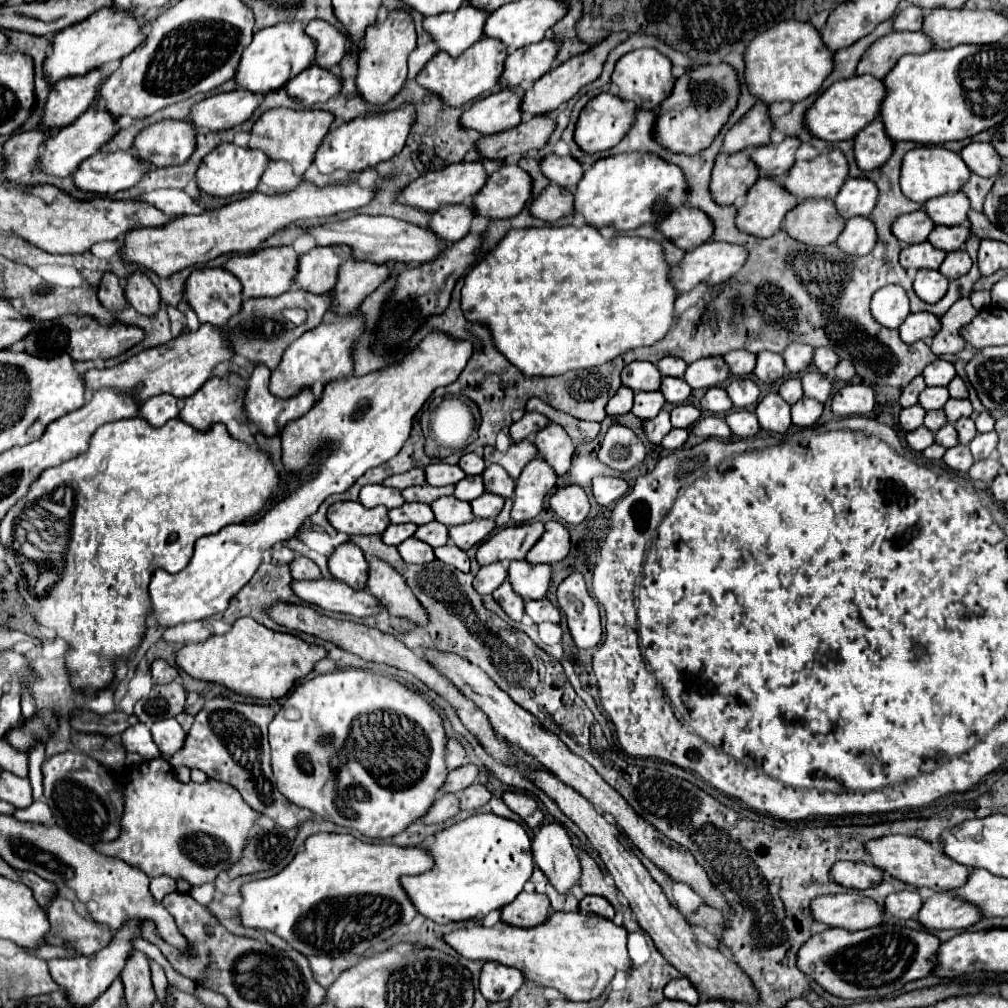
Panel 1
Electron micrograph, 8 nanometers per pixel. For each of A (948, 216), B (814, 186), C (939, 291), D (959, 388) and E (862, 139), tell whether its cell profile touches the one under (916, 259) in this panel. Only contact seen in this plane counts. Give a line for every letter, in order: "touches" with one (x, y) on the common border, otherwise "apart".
A: apart
B: apart
C: touches (928, 268)
D: apart
E: apart

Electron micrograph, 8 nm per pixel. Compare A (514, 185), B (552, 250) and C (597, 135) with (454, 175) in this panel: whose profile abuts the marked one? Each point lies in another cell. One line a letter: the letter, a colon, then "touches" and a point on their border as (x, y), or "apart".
A: touches (481, 189)
B: apart
C: apart

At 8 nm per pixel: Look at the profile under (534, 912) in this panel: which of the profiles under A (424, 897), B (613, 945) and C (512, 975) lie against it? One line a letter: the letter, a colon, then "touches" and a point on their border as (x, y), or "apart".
A: touches (511, 901)
B: touches (530, 926)
C: apart

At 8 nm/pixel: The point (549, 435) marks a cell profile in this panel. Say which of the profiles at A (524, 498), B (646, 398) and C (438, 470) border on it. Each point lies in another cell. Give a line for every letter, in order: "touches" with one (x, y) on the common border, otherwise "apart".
A: touches (549, 464)
B: apart
C: apart

